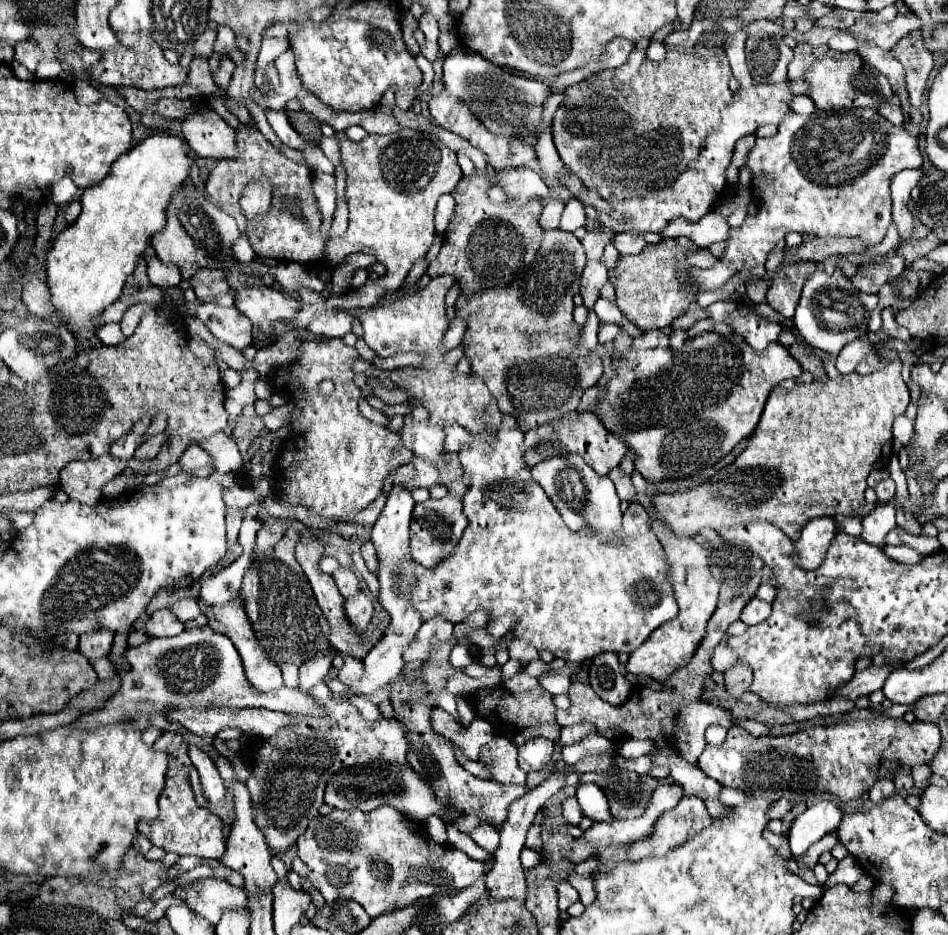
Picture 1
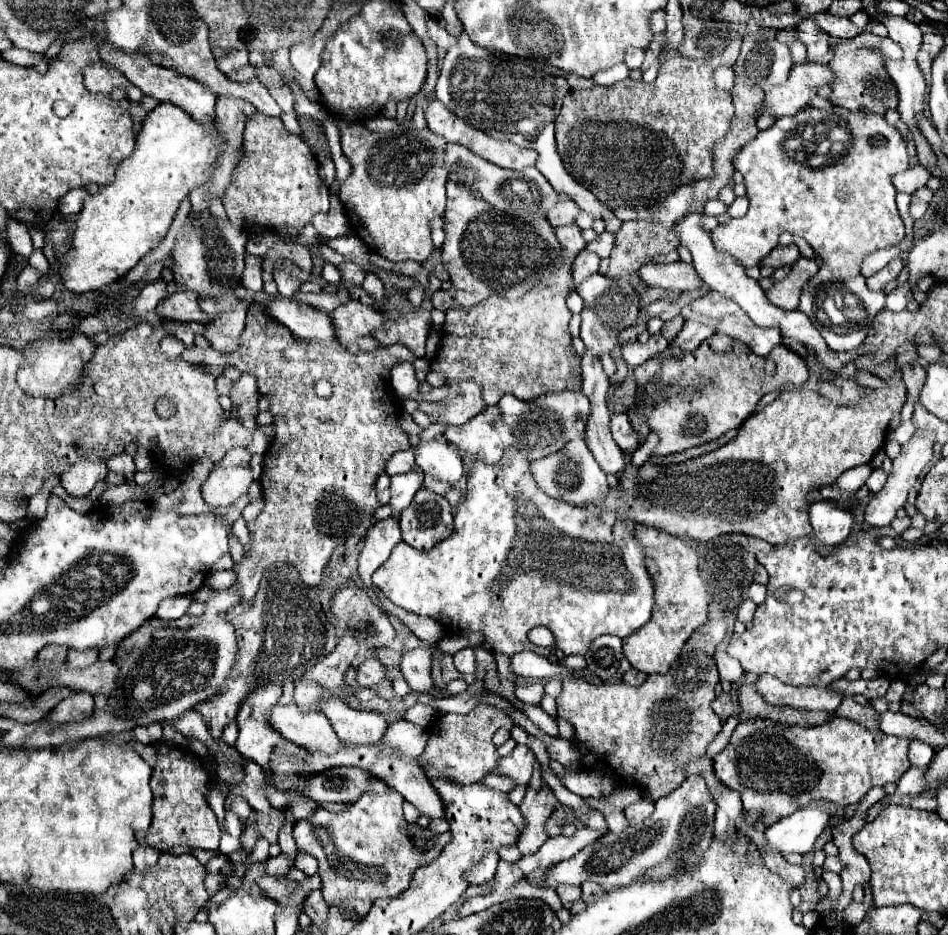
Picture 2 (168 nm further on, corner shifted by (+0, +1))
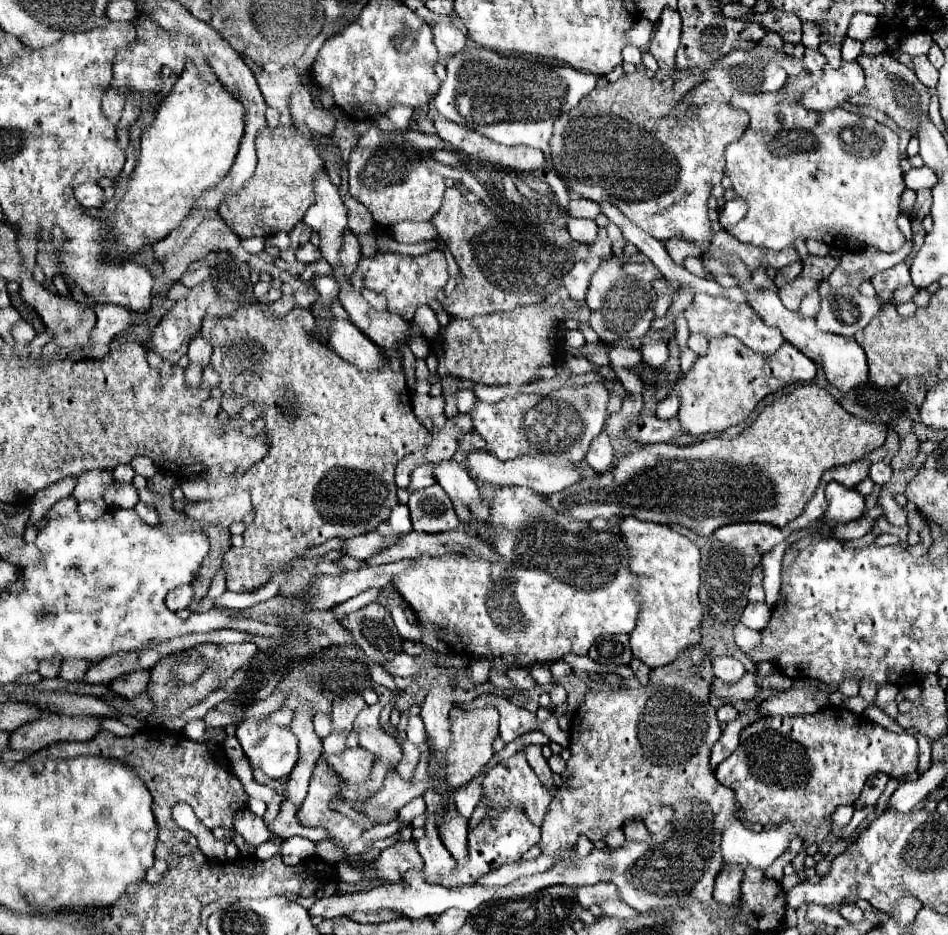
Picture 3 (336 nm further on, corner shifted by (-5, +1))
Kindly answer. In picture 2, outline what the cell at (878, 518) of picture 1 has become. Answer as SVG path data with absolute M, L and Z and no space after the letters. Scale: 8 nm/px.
M914 434L904 446L902 446L902 452L898 458L894 458L894 470L892 474L888 476L888 482L884 484L884 488L872 496L872 500L868 502L866 506L866 512L864 512L864 522L868 526L888 526L894 516L896 516L896 510L902 508L906 504L906 496L910 492L910 488L916 484L922 468L930 462L932 458L932 436L922 436L922 434Z

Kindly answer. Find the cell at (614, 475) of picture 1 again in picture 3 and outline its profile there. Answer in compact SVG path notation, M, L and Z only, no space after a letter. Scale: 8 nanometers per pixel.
M613 256L609 260L603 260L599 270L593 274L589 290L587 290L587 306L591 310L589 326L597 332L601 342L611 344L617 340L635 340L643 336L653 320L653 308L655 308L655 290L649 282L637 280L633 276L627 276L623 272L623 264Z

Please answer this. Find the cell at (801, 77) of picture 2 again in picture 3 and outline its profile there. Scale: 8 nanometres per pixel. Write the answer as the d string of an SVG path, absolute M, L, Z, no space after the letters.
M845 62L839 70L825 68L819 82L807 90L807 94L801 98L801 104L807 110L833 110L841 102L845 102L849 96L859 92L865 84L863 70L857 62Z

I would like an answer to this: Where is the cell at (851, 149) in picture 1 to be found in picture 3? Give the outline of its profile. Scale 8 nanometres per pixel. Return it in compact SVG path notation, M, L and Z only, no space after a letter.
M781 90L773 94L737 94L733 104L743 108L751 122L741 140L727 146L725 174L731 178L733 190L749 204L749 212L735 226L727 226L725 232L743 244L769 250L783 250L797 238L815 238L849 252L873 246L889 254L903 246L905 236L897 228L897 218L901 214L899 200L907 186L903 182L899 138L891 128L843 108L813 112L801 104L785 104L781 102Z

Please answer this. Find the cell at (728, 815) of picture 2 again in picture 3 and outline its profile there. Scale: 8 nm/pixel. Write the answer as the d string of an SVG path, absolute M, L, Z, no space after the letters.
M737 818L731 820L731 824L723 830L723 840L721 840L721 852L723 852L723 862L725 868L733 866L733 868L745 868L745 866L753 866L753 868L767 868L773 860L777 860L783 852L789 850L791 842L795 838L801 838L801 832L791 824L791 822L783 822L777 824L771 830L747 830Z

